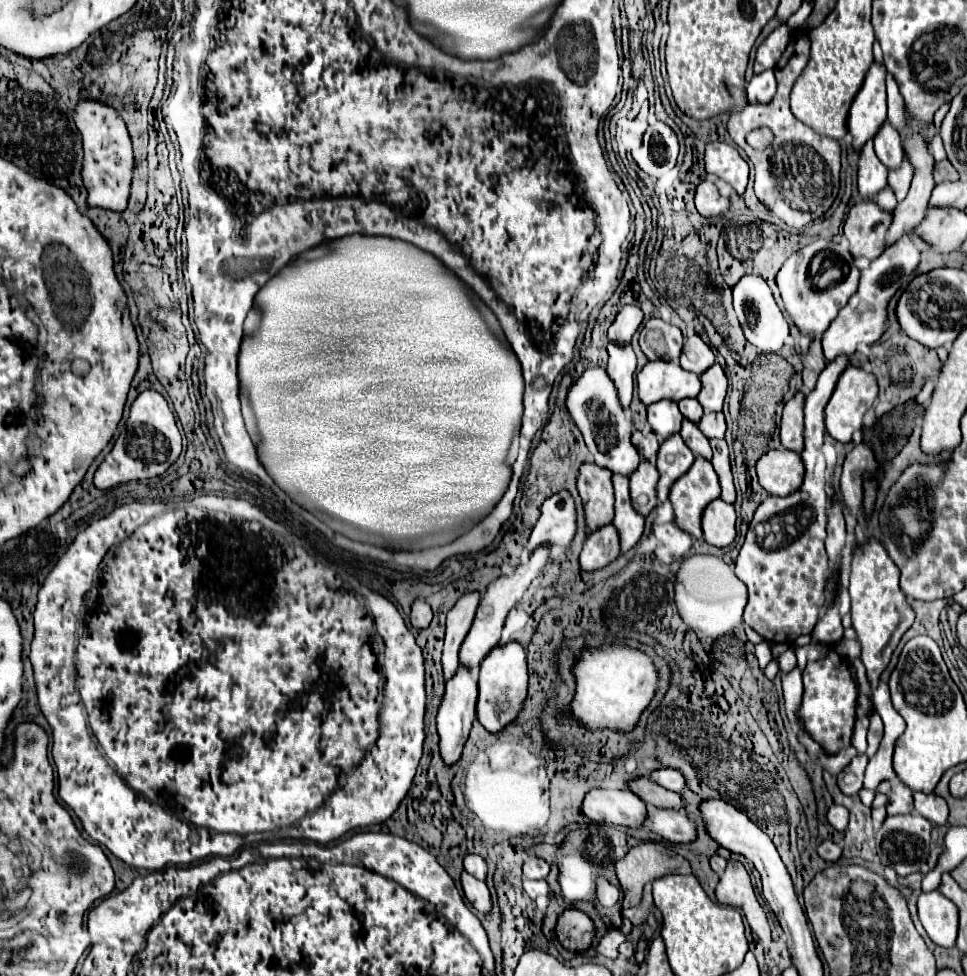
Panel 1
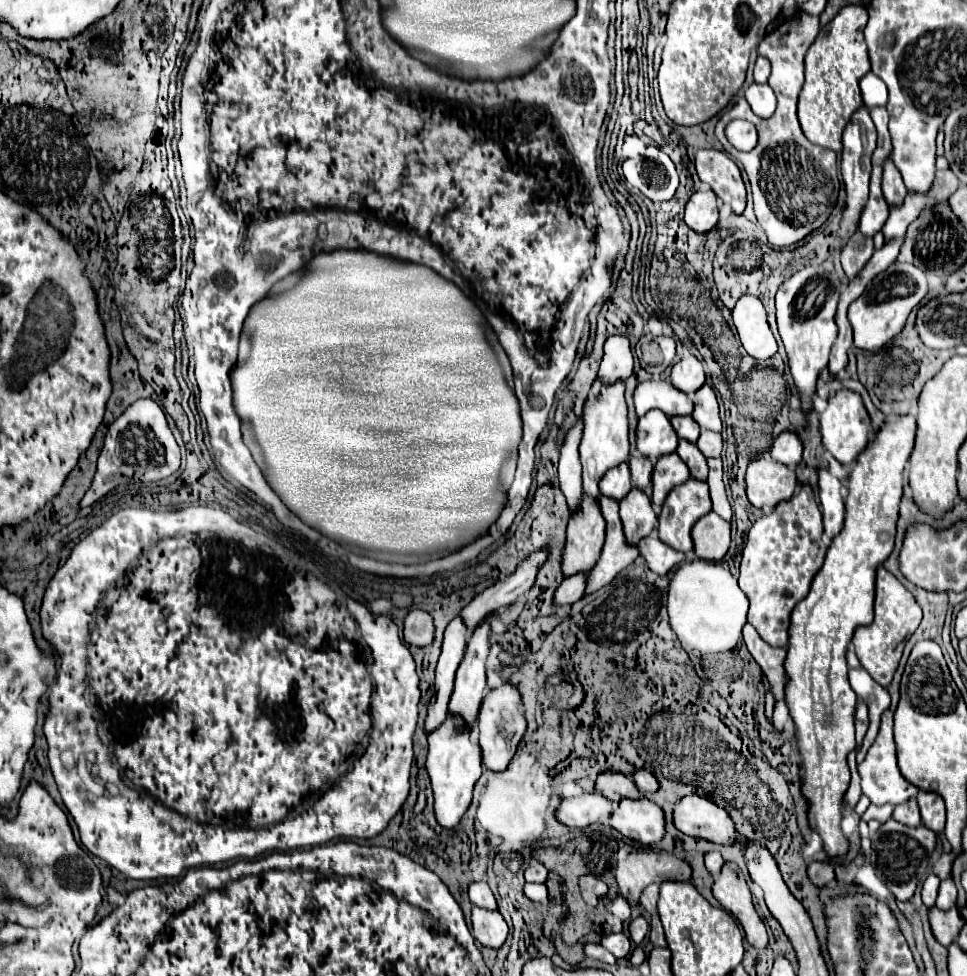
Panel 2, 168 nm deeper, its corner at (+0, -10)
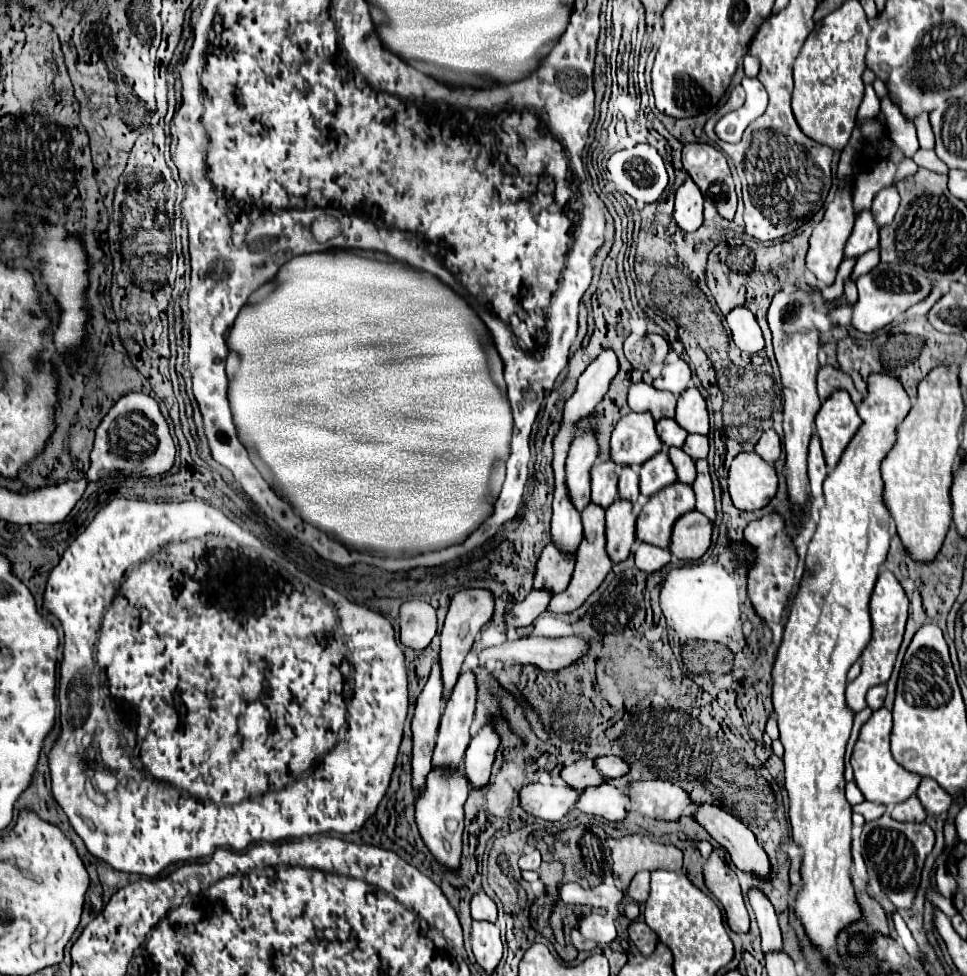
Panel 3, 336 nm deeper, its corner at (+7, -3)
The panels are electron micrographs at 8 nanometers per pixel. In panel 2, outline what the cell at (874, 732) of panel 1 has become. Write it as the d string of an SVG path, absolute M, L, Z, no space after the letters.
M864 668L850 670L850 684L852 684L854 692L858 694L858 698L864 700L868 704L868 710L870 710L870 728L868 728L868 732L864 736L864 742L862 742L862 748L858 752L858 762L862 762L868 746L874 742L874 738L878 734L880 716L890 706L890 694L888 694L886 688L880 688L880 684L876 684Z

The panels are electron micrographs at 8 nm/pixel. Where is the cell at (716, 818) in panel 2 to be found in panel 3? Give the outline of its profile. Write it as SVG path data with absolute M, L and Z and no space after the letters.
M633 781L627 793L633 799L633 811L653 819L679 821L691 807L689 793L669 781Z

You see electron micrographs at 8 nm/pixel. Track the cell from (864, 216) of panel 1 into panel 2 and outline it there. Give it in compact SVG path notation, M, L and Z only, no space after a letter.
M856 230L848 240L848 246L842 250L842 268L848 280L852 280L864 268L872 252L872 238L866 238Z

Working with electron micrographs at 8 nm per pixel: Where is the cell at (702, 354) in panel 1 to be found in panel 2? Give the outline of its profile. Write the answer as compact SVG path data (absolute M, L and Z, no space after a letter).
M686 354L672 366L670 380L672 386L676 386L678 390L684 390L686 394L694 394L706 382L704 364L694 354Z

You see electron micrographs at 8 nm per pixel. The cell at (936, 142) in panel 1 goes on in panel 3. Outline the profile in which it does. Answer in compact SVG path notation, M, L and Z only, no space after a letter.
M919 149L915 155L913 155L913 161L919 165L919 167L925 167L925 169L931 169L935 173L947 173L947 165L935 155L933 149Z

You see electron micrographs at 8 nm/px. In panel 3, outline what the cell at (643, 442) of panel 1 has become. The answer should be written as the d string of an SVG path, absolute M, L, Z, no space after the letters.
M621 467L619 475L619 497L629 499L631 503L637 501L639 497L639 475L631 467Z

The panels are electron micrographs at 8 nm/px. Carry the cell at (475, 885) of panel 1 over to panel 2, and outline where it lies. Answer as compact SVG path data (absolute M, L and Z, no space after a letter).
M474 906L472 908L472 936L476 938L478 946L500 950L508 936L508 924L498 910L492 912L492 910Z

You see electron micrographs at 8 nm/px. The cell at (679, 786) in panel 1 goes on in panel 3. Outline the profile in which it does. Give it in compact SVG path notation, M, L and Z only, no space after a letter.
M599 757L595 761L597 761L601 775L605 775L607 779L617 779L629 773L629 765L621 757Z

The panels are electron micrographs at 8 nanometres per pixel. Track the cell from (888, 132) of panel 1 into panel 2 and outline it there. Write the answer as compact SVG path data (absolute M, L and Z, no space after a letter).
M886 160L886 164L884 164L882 194L884 194L884 200L890 208L900 206L900 202L904 202L904 198L906 198L906 186L900 178L900 172L896 172L896 166L890 160Z

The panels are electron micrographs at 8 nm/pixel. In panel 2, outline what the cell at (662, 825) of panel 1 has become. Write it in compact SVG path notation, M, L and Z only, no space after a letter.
M622 798L608 824L630 840L654 844L664 836L662 810L648 798Z

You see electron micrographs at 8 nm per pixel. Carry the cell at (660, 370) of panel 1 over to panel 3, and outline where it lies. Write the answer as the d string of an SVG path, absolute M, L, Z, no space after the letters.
M643 381L629 387L629 407L631 411L651 411L655 421L675 415L677 397L669 391L659 391Z

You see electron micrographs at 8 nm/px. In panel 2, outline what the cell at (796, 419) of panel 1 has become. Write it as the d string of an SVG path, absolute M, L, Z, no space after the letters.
M792 430L782 432L782 434L772 442L770 456L772 456L776 462L786 464L786 466L790 466L790 468L798 466L800 460L802 460L802 442L800 442L800 438L798 438Z

